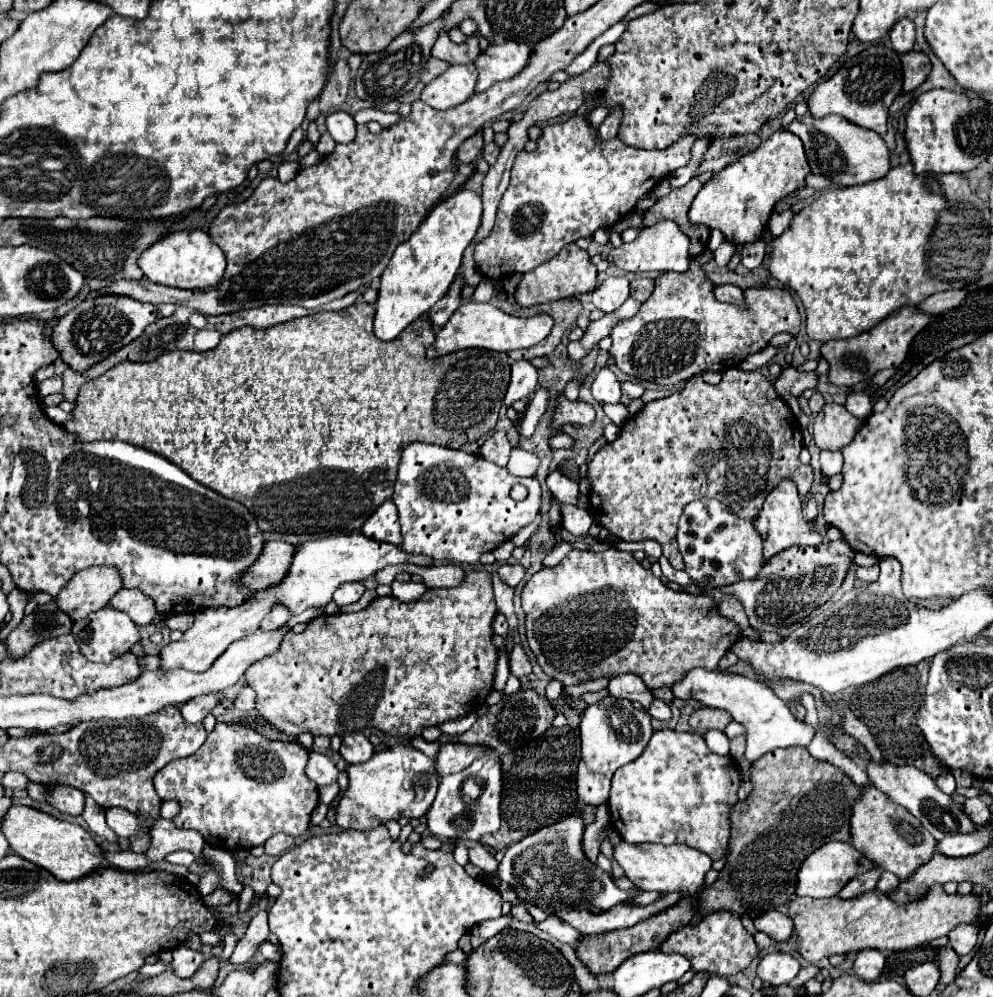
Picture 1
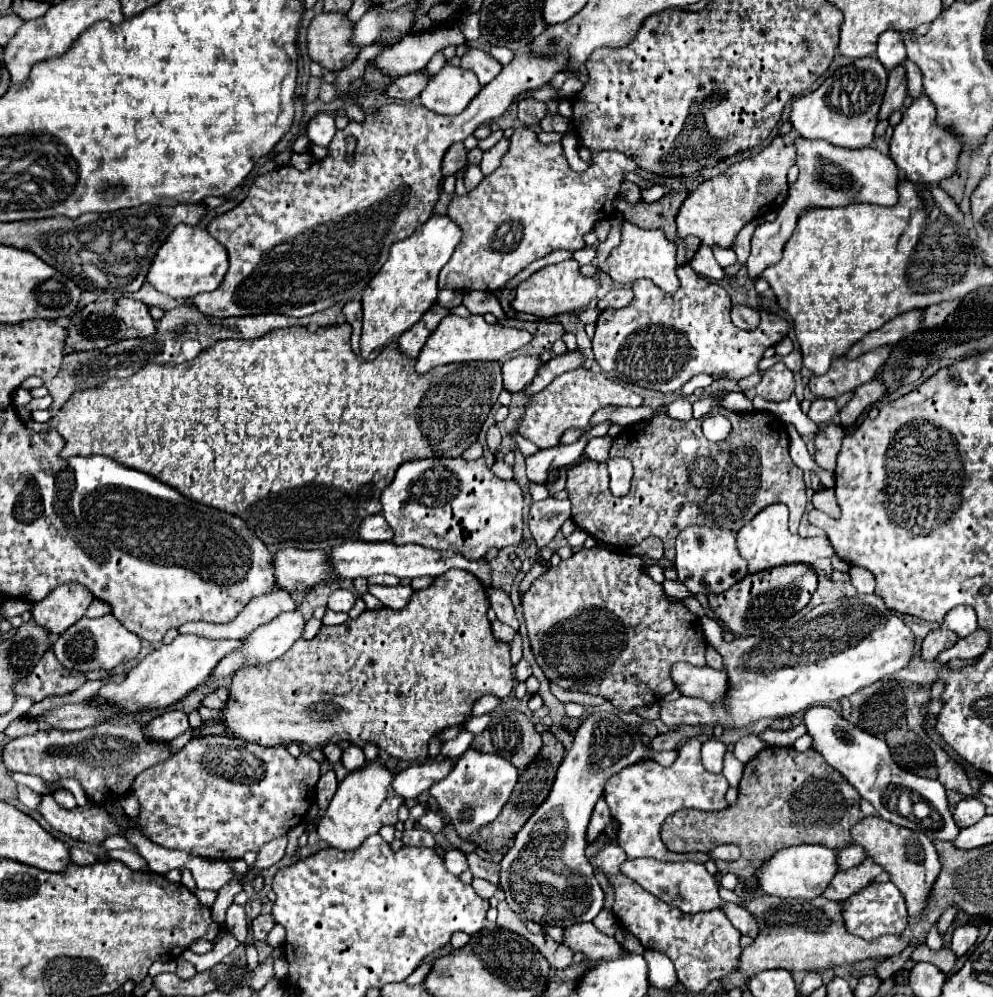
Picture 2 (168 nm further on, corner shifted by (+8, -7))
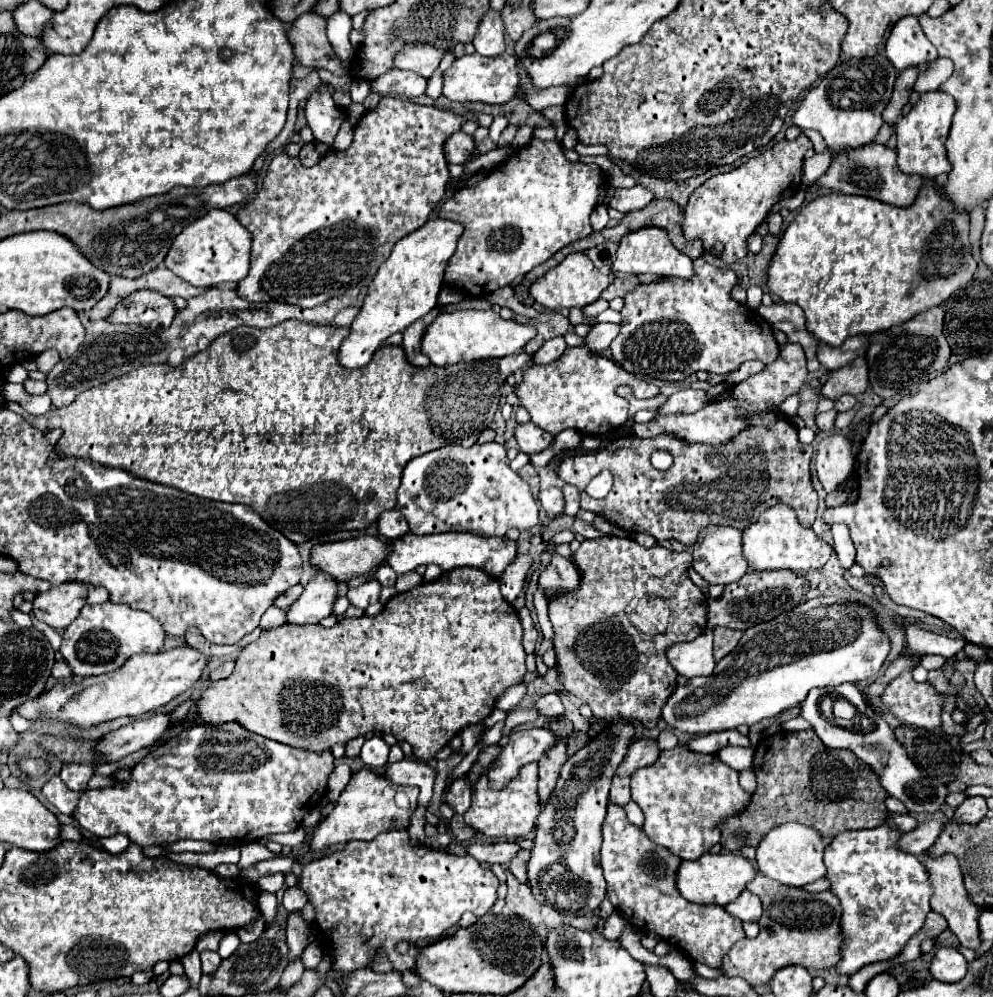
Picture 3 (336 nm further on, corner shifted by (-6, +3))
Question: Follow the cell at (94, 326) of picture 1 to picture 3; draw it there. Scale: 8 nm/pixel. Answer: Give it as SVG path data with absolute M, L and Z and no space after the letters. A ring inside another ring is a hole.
M138 290L126 296L110 314L112 322L118 324L140 324L148 328L168 328L176 316L178 308L174 300L154 292Z

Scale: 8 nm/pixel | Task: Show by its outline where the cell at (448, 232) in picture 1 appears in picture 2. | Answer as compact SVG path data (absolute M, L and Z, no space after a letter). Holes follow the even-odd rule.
M432 214L430 220L422 224L408 240L392 244L386 264L370 280L368 288L364 288L362 296L364 326L360 338L362 356L368 356L372 350L398 340L402 332L412 328L422 318L422 314L432 304L436 304L438 274L454 254L454 248L458 246L460 238L462 238L460 226L452 222L450 216Z

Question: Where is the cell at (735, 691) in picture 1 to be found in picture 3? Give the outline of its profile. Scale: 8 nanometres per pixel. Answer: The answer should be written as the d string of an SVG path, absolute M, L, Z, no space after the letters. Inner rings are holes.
M706 628L698 638L690 642L672 644L666 650L666 658L684 678L710 676L716 666L712 656L712 628Z

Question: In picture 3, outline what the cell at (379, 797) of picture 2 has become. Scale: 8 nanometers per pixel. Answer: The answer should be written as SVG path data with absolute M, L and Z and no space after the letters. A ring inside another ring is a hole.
M368 768L358 770L352 780L348 782L348 786L344 788L344 792L340 794L334 810L314 828L312 840L310 840L310 854L322 852L324 848L332 846L332 844L348 844L350 840L374 840L378 834L386 832L386 830L406 830L410 826L410 816L416 808L416 798L418 798L418 790L410 788L410 796L408 796L408 806L400 806L396 800L396 786L390 782L384 782L384 778L380 774L370 772Z

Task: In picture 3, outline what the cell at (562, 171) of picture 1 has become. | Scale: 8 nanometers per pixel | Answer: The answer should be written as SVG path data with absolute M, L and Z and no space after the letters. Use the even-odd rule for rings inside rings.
M532 138L532 142L512 154L506 164L498 164L476 188L464 186L452 198L448 198L440 210L438 218L460 222L464 232L458 240L458 248L448 262L448 272L444 274L444 284L450 282L458 288L464 288L470 296L490 294L498 288L508 286L516 276L530 272L534 266L544 264L560 248L590 236L590 212L598 204L598 190L604 180L604 174L596 164L568 162L562 154L562 148L556 140L542 142Z

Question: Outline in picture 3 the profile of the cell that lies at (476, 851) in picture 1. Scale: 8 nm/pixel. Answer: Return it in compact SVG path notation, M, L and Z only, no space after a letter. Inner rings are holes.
M520 850L520 854L508 864L508 870L520 880L520 882L528 882L528 874L526 874L526 864L530 860L530 852L528 850Z

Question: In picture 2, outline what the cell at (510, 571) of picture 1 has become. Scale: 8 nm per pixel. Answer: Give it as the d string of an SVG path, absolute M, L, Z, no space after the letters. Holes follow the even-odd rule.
M486 586L486 594L490 600L490 606L496 612L497 619L510 624L514 630L518 630L518 620L514 616L514 607L510 596L502 588L496 588L496 586Z

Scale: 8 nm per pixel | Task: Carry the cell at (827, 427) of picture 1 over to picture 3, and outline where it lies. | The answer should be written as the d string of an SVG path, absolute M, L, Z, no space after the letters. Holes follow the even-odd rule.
M832 434L820 440L816 450L816 472L826 494L832 494L852 474L854 458L850 454L850 440L842 434Z

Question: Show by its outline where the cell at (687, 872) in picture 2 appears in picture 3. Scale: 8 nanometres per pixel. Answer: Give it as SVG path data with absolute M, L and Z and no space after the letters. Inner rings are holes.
M704 854L698 860L684 860L678 870L678 890L684 898L696 904L718 904L726 906L732 900L740 896L740 892L746 888L748 882L756 878L756 870L750 860L746 860L742 854Z

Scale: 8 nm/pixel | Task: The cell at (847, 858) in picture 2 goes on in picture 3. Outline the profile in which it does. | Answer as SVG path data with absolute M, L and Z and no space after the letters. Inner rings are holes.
M882 824L870 830L846 830L834 836L824 850L830 892L842 906L842 958L836 964L840 976L852 976L866 964L894 960L930 912L928 868L918 856L900 850L900 838L902 832L896 826Z

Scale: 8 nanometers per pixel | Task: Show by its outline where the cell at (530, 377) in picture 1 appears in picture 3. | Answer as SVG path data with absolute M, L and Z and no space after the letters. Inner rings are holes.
M558 336L558 338L552 338L548 342L544 342L544 346L532 354L532 362L534 364L548 364L548 362L554 362L558 360L558 356L562 356L562 352L566 350L566 342L564 342L564 336Z

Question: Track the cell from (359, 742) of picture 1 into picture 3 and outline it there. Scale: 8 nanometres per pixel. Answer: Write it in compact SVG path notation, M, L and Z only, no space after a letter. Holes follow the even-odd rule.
M372 736L372 738L368 738L364 742L360 758L368 768L380 770L380 768L384 768L388 764L388 752L390 752L388 742L384 738L380 738L380 736Z

